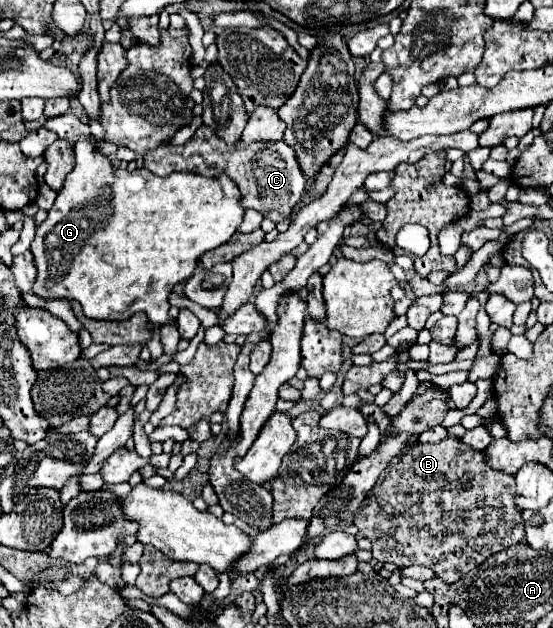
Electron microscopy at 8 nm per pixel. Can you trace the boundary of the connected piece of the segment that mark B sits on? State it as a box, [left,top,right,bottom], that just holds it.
[354,435,524,583]

